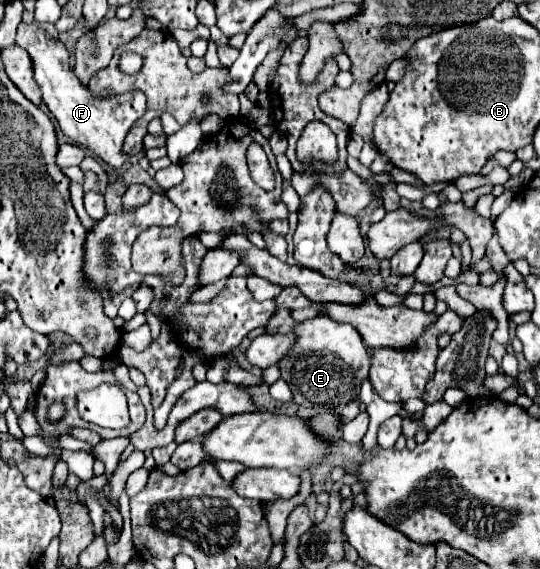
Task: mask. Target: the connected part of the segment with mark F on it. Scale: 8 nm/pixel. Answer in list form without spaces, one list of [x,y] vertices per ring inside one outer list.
[[[36,22],[32,24],[20,24],[16,34],[16,44],[22,46],[34,66],[34,78],[40,86],[42,100],[48,106],[48,110],[58,120],[62,132],[70,136],[80,146],[92,150],[102,162],[110,164],[112,168],[120,168],[124,164],[122,156],[122,142],[132,128],[132,124],[144,116],[146,112],[146,94],[142,90],[128,90],[124,94],[112,94],[108,90],[106,100],[102,96],[96,96],[90,92],[86,84],[80,82],[76,74],[72,74],[70,66],[70,54],[68,48],[54,36],[50,36],[42,26]]]

